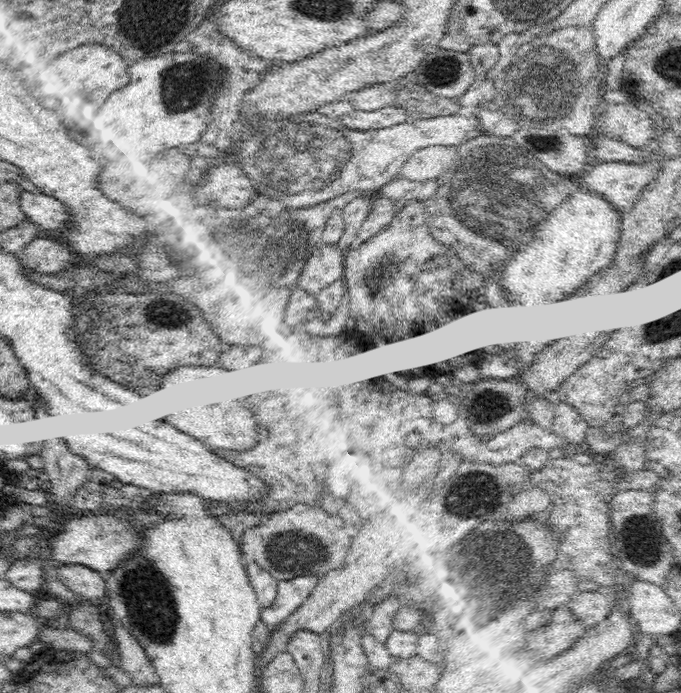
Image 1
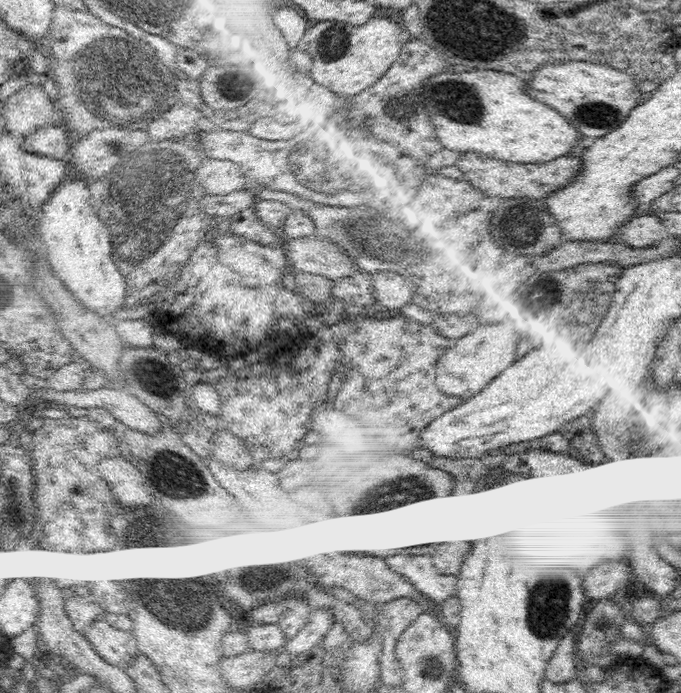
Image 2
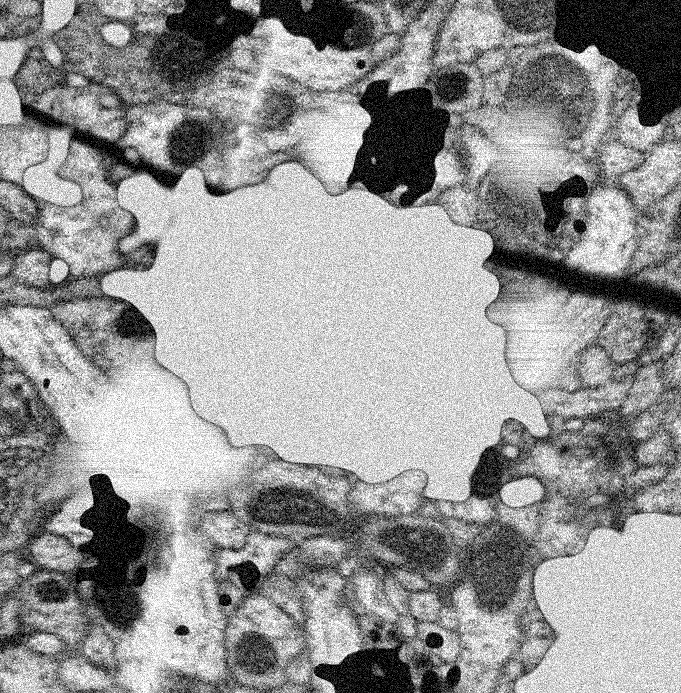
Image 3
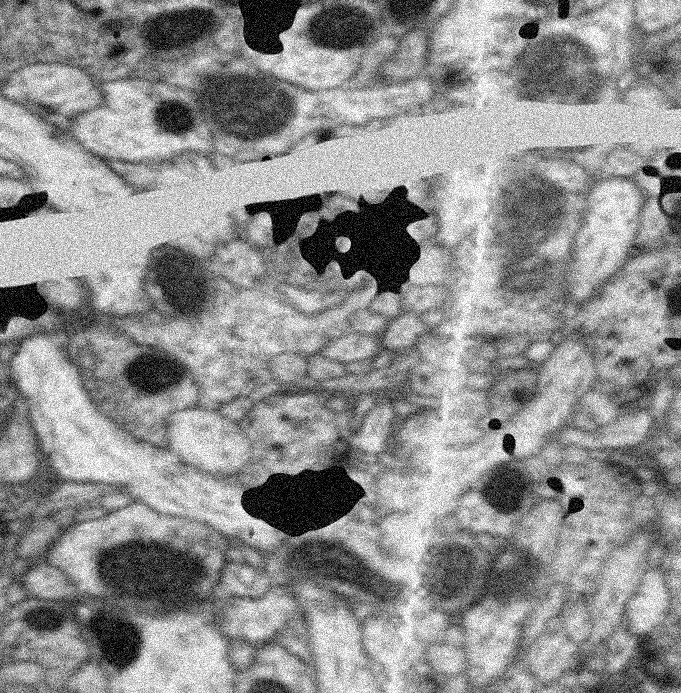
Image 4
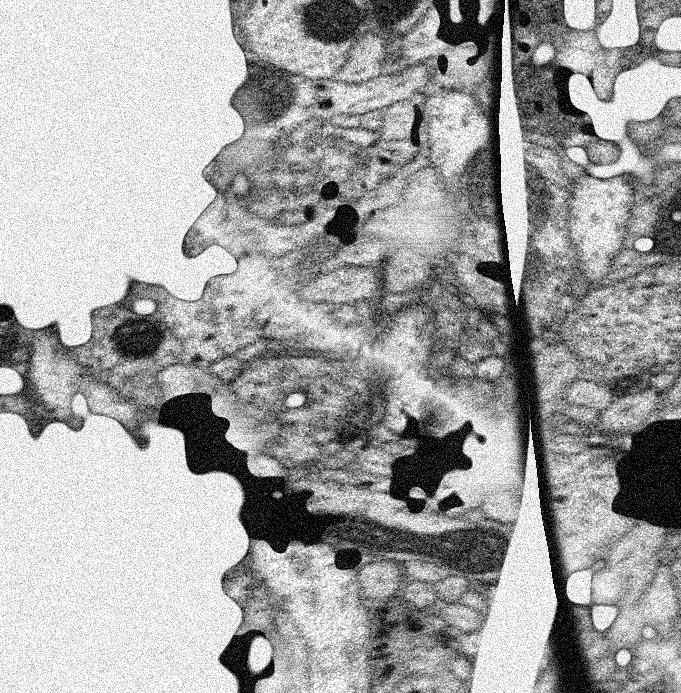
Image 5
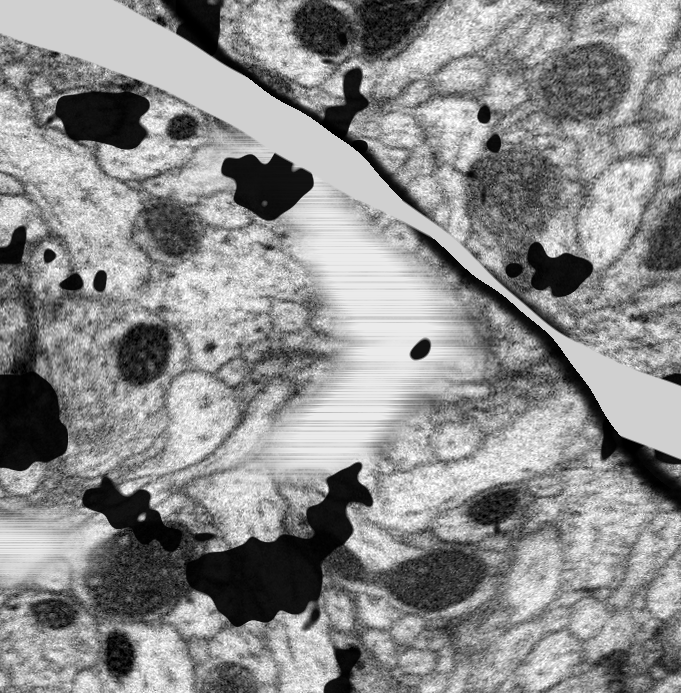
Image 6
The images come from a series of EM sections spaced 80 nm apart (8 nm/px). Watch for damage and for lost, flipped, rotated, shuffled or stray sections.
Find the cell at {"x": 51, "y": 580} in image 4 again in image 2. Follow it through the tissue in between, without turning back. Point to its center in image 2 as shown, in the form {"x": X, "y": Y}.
{"x": 606, "y": 580}

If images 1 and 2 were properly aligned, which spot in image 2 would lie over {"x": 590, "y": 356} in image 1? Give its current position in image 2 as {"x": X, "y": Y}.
{"x": 56, "y": 322}

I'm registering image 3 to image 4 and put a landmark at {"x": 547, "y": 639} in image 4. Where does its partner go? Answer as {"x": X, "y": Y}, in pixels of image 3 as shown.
{"x": 538, "y": 645}

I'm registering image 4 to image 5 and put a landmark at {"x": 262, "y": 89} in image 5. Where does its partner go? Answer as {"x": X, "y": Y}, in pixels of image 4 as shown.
{"x": 263, "y": 99}

